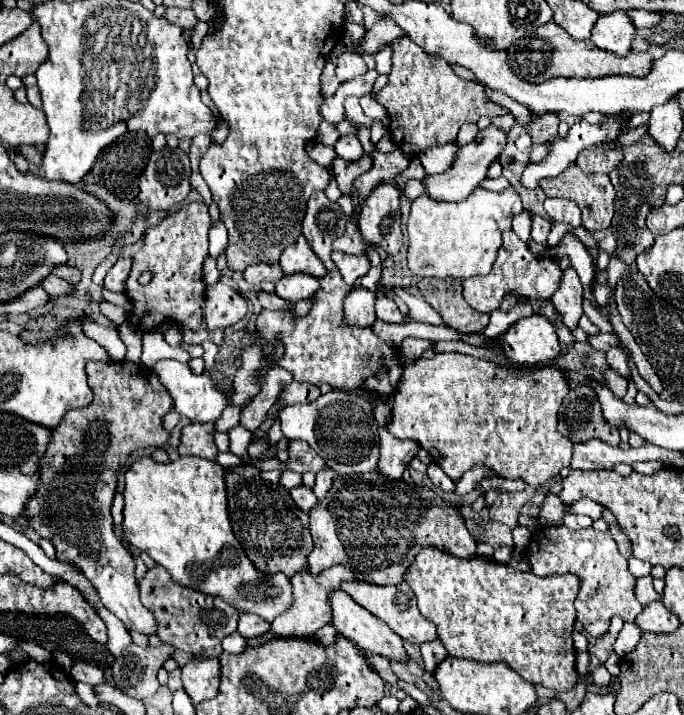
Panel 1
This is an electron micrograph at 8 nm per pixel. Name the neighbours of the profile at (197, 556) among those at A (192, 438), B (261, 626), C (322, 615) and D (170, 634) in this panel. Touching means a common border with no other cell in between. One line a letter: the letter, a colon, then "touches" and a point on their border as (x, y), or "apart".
A: touches (199, 456)
B: touches (257, 614)
C: touches (288, 604)
D: touches (197, 589)

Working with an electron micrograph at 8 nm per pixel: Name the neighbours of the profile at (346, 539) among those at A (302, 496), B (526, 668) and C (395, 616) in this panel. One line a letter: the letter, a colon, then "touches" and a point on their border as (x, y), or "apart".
A: touches (312, 506)
B: touches (439, 550)
C: touches (378, 584)

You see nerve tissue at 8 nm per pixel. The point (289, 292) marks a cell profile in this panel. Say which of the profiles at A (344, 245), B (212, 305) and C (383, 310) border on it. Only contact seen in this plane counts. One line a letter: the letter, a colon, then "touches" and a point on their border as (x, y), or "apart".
A: apart
B: apart
C: apart

